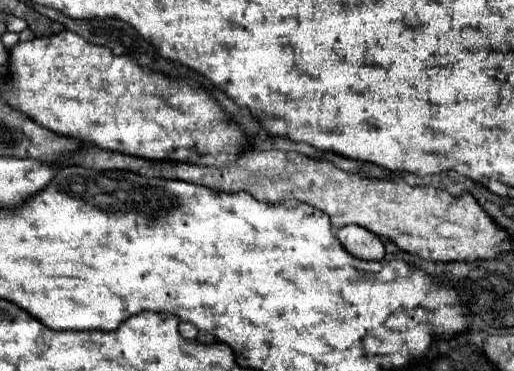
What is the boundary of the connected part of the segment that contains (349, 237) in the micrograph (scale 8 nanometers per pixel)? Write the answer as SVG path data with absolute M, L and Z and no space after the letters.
M348 225L348 227L340 227L336 237L340 239L342 247L362 259L362 261L382 261L384 259L384 245L382 241L368 233L368 229L364 227L356 227L356 225Z

